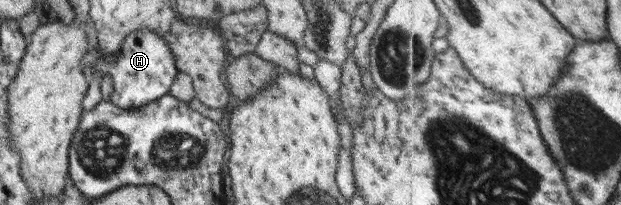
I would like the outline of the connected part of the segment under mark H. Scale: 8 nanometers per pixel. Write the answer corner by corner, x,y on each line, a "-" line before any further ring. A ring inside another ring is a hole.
135,30
121,41
118,56
113,63
97,59
91,63
92,74
97,72
99,77
108,73
112,81
109,101
120,108
131,108
145,105
147,102
159,99
169,93
173,78
177,75
173,53
169,43
153,33
153,31

